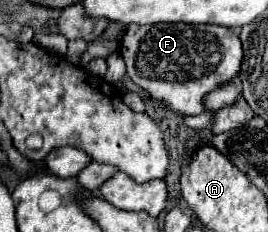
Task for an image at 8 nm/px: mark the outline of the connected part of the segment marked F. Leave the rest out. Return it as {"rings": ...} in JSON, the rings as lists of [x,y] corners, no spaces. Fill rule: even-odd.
{"rings":[[[130,24],[120,44],[120,56],[124,58],[128,76],[136,86],[146,90],[154,100],[168,106],[170,110],[188,116],[188,114],[202,114],[204,96],[238,76],[242,60],[242,42],[234,34],[234,30],[210,24],[152,24],[152,26]]]}

